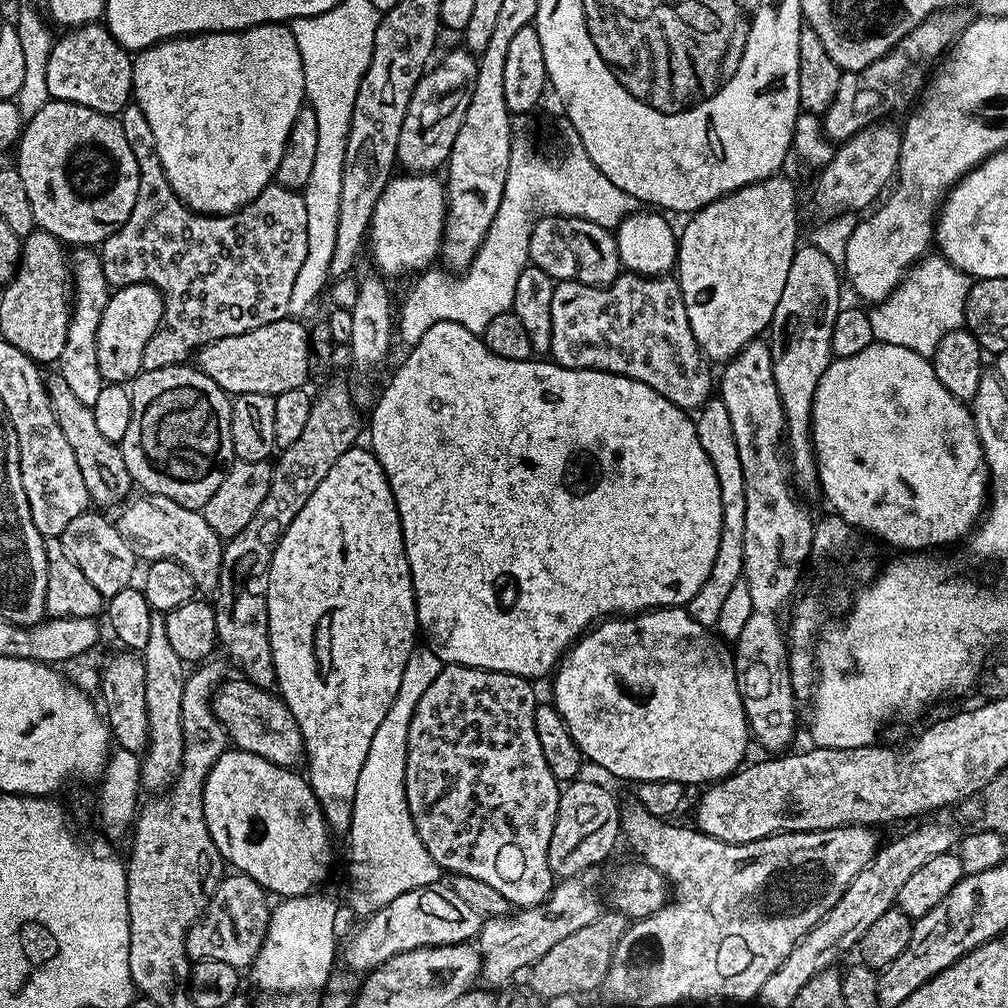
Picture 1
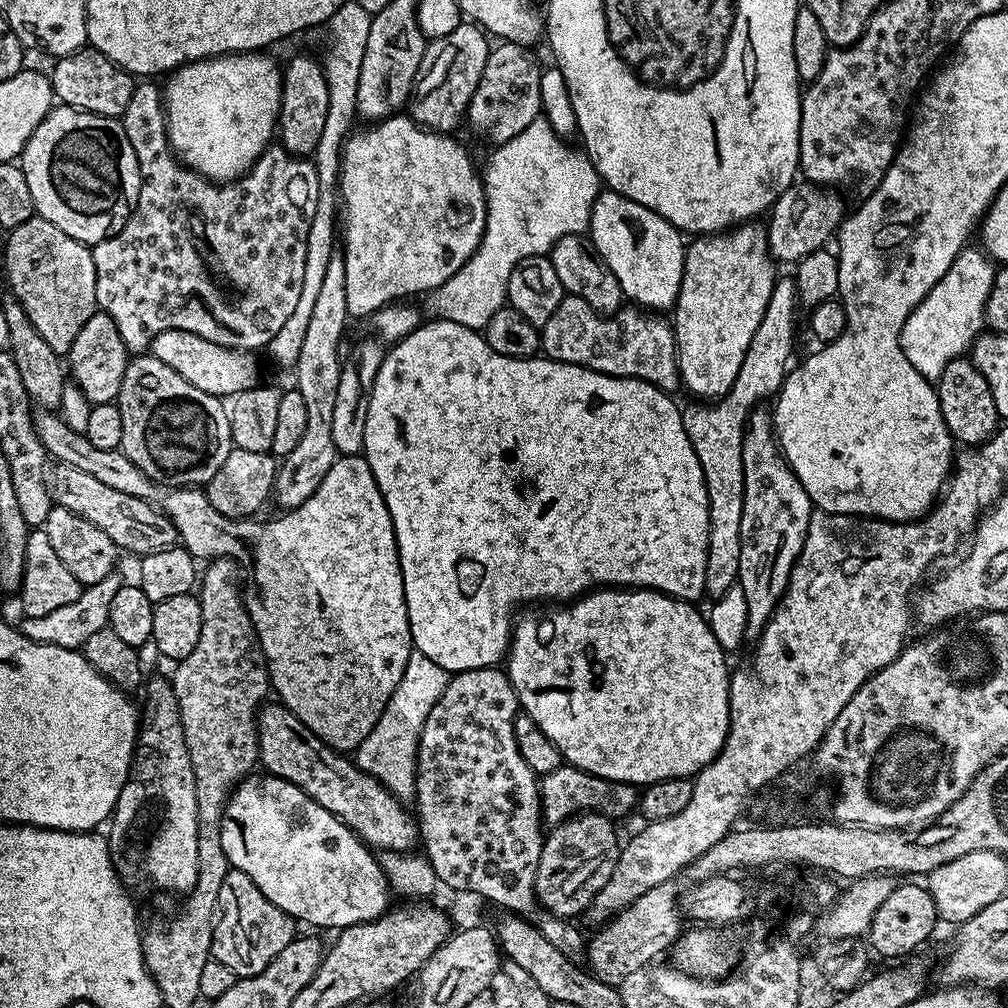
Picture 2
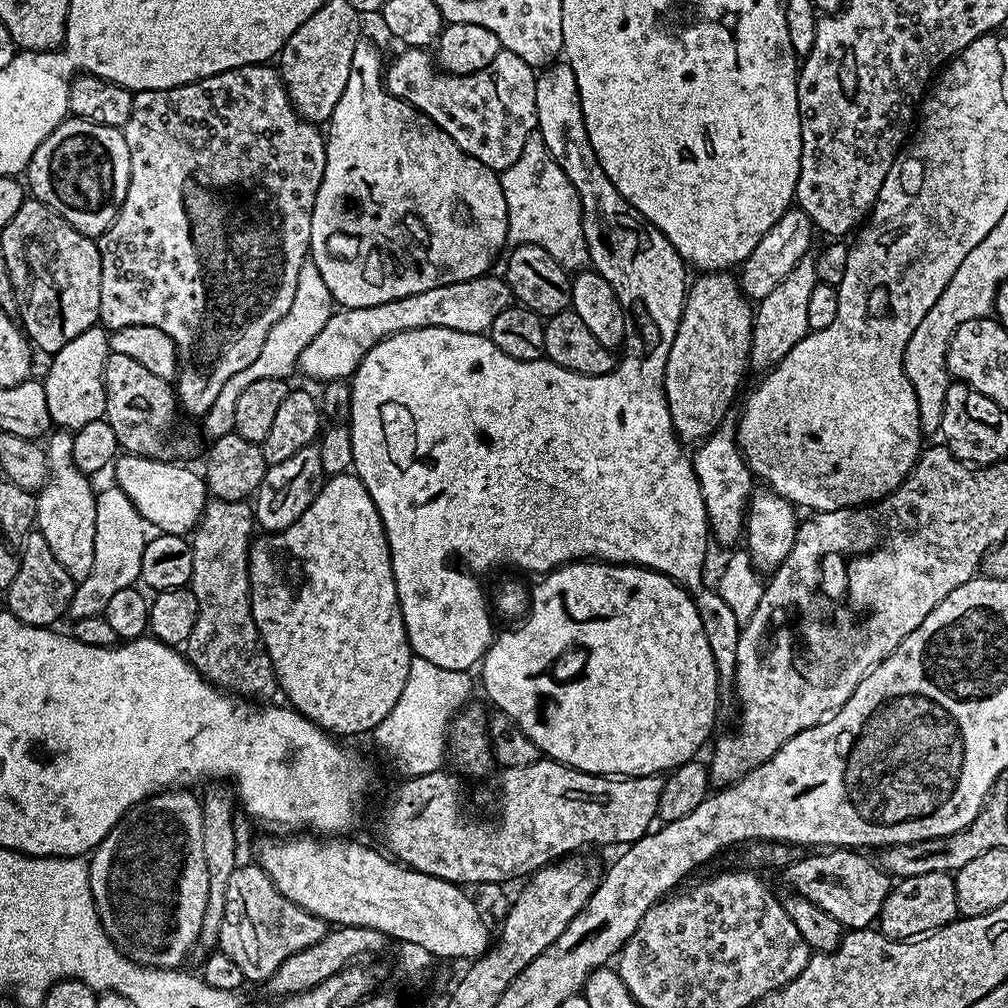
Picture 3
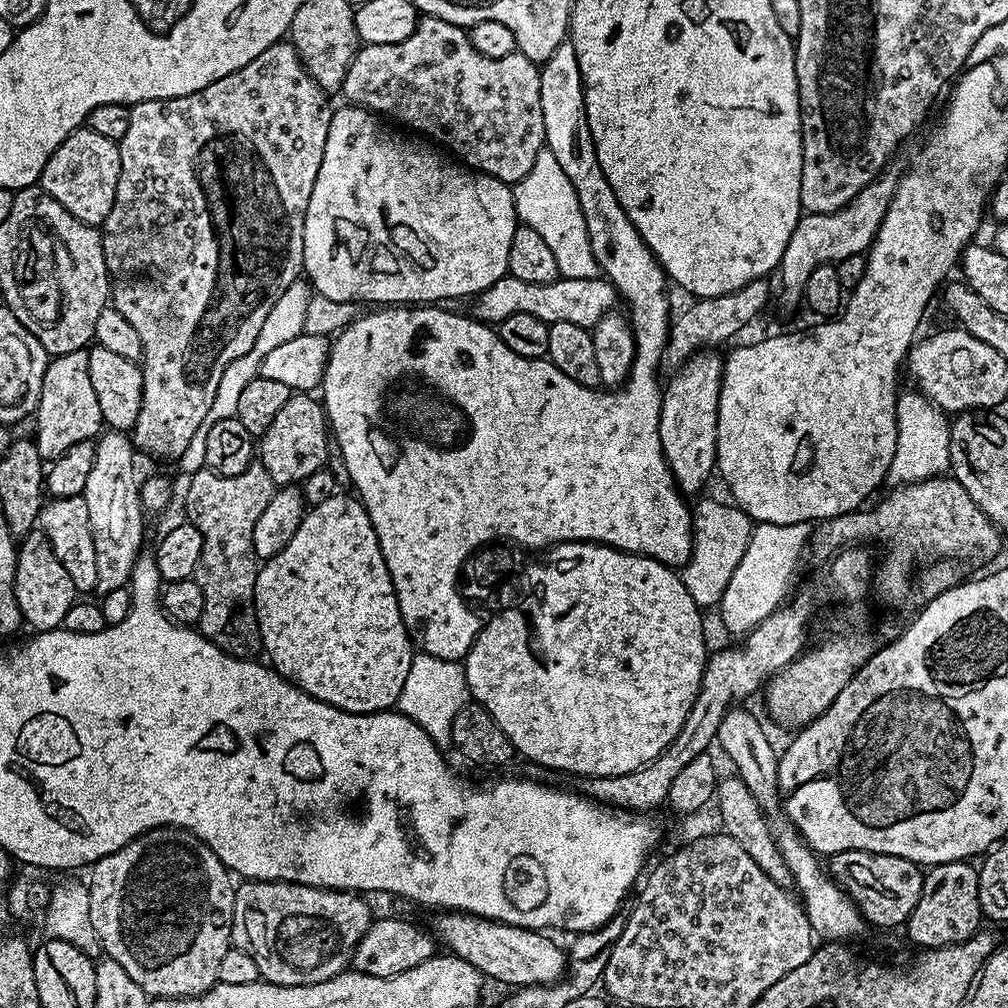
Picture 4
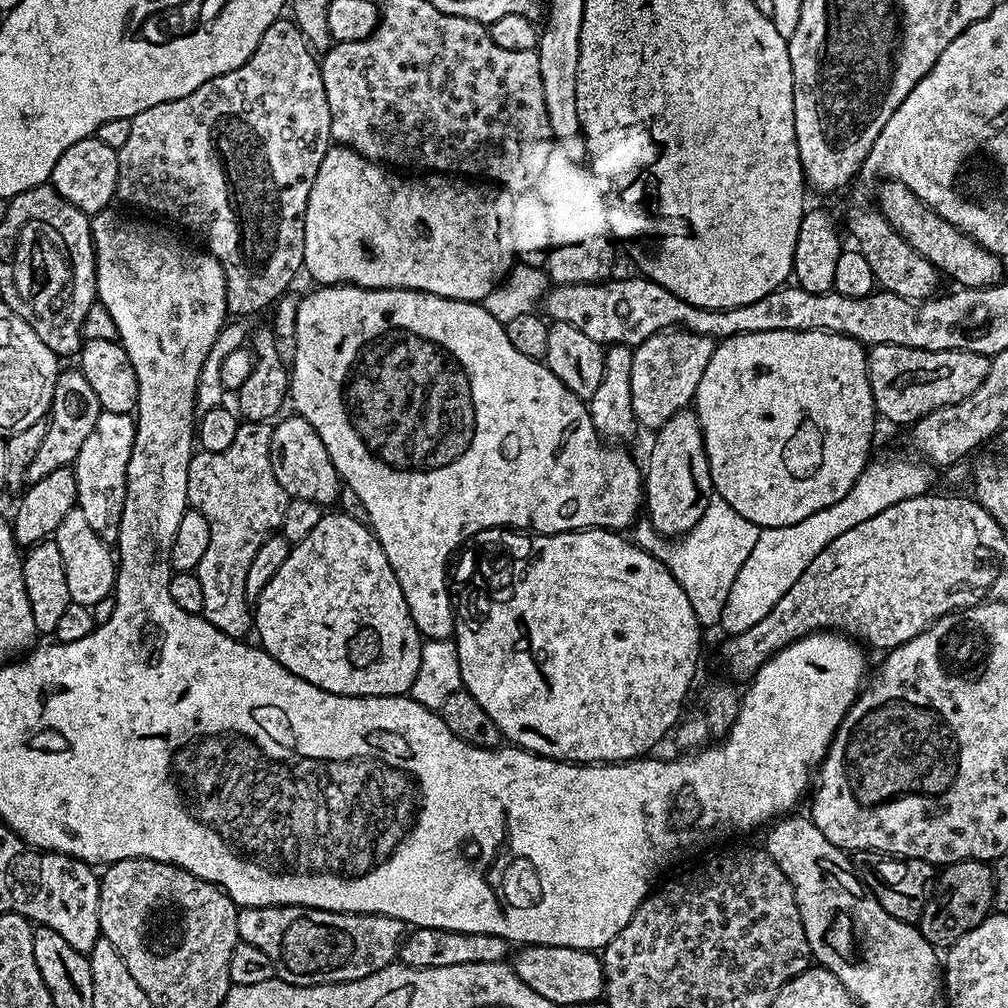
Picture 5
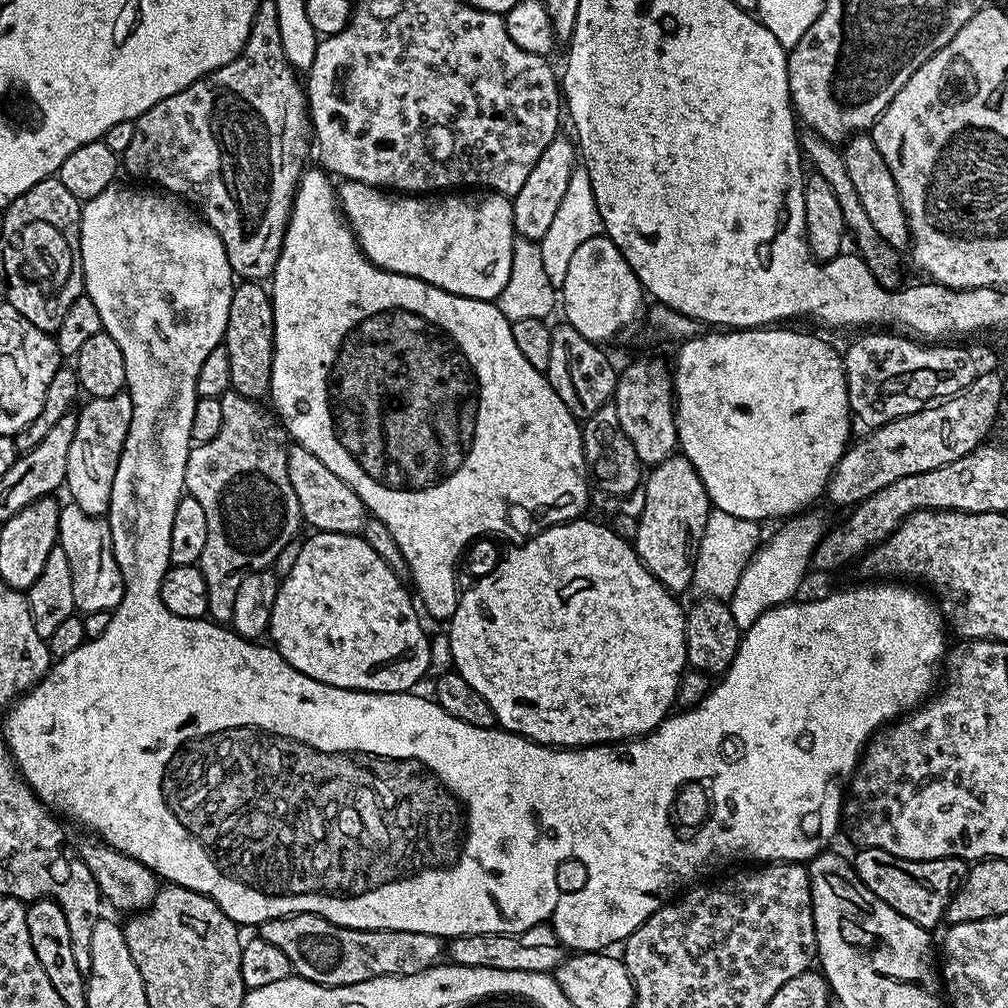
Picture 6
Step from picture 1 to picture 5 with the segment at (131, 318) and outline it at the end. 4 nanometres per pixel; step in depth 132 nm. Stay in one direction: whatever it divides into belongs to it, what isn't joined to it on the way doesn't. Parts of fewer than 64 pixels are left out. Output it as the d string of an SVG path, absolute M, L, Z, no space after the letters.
M79 370L61 371L56 377L52 405L48 408L46 438L42 438L38 454L34 454L33 460L30 461L27 479L33 481L46 478L46 474L52 473L53 470L75 465L78 450L82 450L82 442L86 442L90 430L94 430L94 422L98 422L101 411L98 398L83 374Z

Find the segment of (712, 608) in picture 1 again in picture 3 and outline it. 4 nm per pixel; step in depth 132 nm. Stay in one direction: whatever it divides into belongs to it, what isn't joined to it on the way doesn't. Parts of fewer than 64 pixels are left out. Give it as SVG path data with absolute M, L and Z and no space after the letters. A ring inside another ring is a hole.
M815 255L803 256L798 266L794 266L794 270L790 270L790 274L786 274L786 278L782 278L782 282L778 282L778 286L774 286L774 290L770 290L770 294L766 294L766 298L762 298L755 305L752 345L748 351L748 362L753 369L775 368L776 364L782 362L782 358L786 358L786 354L790 354L790 350L794 350L794 346L798 346L798 342L802 342L802 338L808 335L810 310L806 306L810 303L810 294L818 282L815 264ZM729 414L725 416L724 421L722 421L722 423L720 423L720 425L717 426L716 429L714 429L714 431L711 432L711 434L709 434L706 439L699 441L697 448L700 449L698 449L697 452L693 451L691 453L692 465L694 466L694 470L696 471L696 477L698 478L698 486L702 490L702 502L706 502L706 514L708 515L708 531L710 533L711 539L715 541L715 543L717 540L717 542L720 543L721 546L724 548L729 547L728 549L731 549L733 546L736 546L731 546L731 544L736 544L739 542L739 540L741 543L742 537L745 535L744 522L746 519L746 513L748 511L748 501L754 491L754 477L752 475L752 471L748 469L748 461L744 459L744 454L740 450L740 439L738 439L736 436L737 427L738 420L735 415Z

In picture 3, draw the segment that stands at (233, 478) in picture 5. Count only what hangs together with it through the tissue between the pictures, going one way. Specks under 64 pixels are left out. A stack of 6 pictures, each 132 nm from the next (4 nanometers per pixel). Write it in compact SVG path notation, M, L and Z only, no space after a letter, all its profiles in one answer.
M215 498L209 499L208 504L204 508L204 513L200 516L200 523L196 525L194 531L190 536L190 543L192 546L192 557L194 558L194 566L192 567L192 579L190 587L194 598L198 598L198 622L194 622L194 630L190 634L188 643L186 645L186 655L188 661L198 669L204 679L209 684L215 684L221 690L236 690L232 688L265 688L268 692L276 692L278 685L276 682L276 671L272 665L270 654L266 650L266 646L260 637L258 626L254 622L254 601L252 599L252 578L248 575L248 551L252 549L252 542L254 539L254 508L251 503L242 500L217 500Z

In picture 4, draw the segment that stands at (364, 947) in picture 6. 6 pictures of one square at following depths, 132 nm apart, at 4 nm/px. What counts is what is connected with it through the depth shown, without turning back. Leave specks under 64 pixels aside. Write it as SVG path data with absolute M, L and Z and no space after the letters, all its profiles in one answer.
M244 880L236 889L232 942L246 950L258 965L260 980L278 986L306 986L326 982L352 963L358 942L371 927L374 913L363 895L334 888L287 884L284 880Z

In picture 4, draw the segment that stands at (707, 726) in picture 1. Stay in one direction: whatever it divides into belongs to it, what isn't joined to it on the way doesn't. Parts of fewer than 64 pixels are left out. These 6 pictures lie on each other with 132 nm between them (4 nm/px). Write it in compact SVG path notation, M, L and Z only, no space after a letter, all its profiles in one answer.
M569 542L557 544L556 556L552 556L552 564L548 564L548 572L540 576L540 588L536 588L536 596L520 608L520 612L508 612L508 616L500 616L500 620L487 620L481 627L475 642L462 663L468 691L475 703L484 707L502 726L502 734L510 738L521 757L533 760L544 768L557 768L560 772L573 772L576 776L621 776L651 764L666 746L676 740L686 722L686 714L690 714L690 706L694 706L694 698L700 689L704 673L704 620L702 610L690 598L690 590L686 590L681 573L677 569L658 562L649 556L635 556L633 552L620 552L616 548L608 548L605 544L587 542Z

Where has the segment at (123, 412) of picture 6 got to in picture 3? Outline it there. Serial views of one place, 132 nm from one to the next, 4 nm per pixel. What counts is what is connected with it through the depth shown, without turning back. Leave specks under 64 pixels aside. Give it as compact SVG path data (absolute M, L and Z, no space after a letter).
M109 486L109 488L99 489L96 492L96 538L94 540L94 562L96 566L86 579L77 583L67 611L67 615L72 620L101 615L106 610L110 598L114 594L118 594L118 590L133 587L140 580L142 554L146 543L144 528L146 529L146 522L138 514L134 502L130 502L130 498L126 498L126 494L122 494L120 488Z

